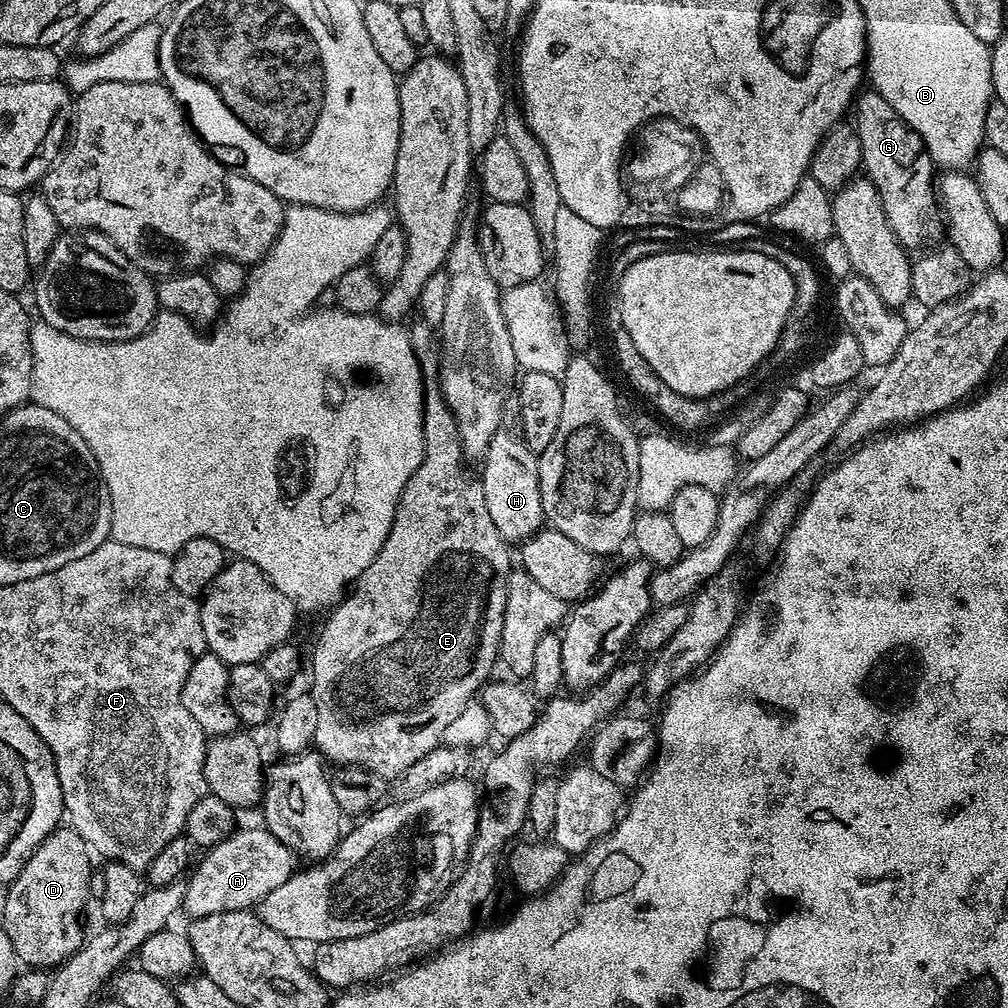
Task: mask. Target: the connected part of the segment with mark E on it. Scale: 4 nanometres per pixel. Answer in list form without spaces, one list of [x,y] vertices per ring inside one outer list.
[[[415,321],[415,325],[409,327],[408,333],[411,338],[411,346],[415,352],[415,356],[419,360],[420,372],[424,376],[424,421],[422,422],[422,434],[424,435],[424,453],[422,454],[422,462],[418,466],[418,470],[414,470],[414,474],[410,478],[410,482],[406,482],[406,486],[402,490],[402,494],[398,498],[398,506],[396,507],[396,513],[394,514],[394,522],[390,526],[390,534],[386,538],[386,542],[382,546],[382,550],[378,550],[378,554],[374,558],[374,562],[370,562],[370,566],[366,566],[366,570],[362,570],[362,574],[356,579],[355,584],[351,585],[350,591],[345,595],[344,599],[336,605],[335,608],[331,609],[328,621],[325,622],[324,626],[320,630],[320,637],[316,640],[316,649],[312,652],[312,688],[310,688],[310,695],[316,700],[318,706],[318,730],[316,731],[316,738],[314,741],[315,747],[318,749],[319,755],[323,757],[325,761],[331,762],[333,760],[336,766],[359,766],[363,769],[367,769],[370,772],[376,772],[378,775],[384,777],[386,781],[392,782],[395,776],[398,778],[403,777],[405,772],[418,763],[424,755],[430,754],[435,748],[441,747],[443,731],[446,730],[446,726],[450,722],[454,721],[454,718],[458,714],[462,714],[468,703],[474,700],[474,697],[479,693],[480,689],[485,684],[489,683],[490,677],[493,675],[492,667],[498,664],[498,657],[500,654],[500,639],[502,638],[502,622],[504,621],[504,611],[506,610],[506,594],[508,593],[508,573],[513,571],[514,560],[508,557],[509,545],[500,536],[498,530],[494,528],[493,519],[490,518],[489,511],[486,510],[486,502],[483,501],[483,488],[480,485],[479,479],[474,475],[471,476],[468,473],[466,463],[466,457],[462,450],[462,442],[460,441],[460,435],[458,434],[458,422],[454,422],[454,414],[450,410],[450,406],[446,402],[446,398],[441,393],[439,379],[440,368],[440,356],[439,356],[439,343],[431,325],[428,325],[424,321]]]

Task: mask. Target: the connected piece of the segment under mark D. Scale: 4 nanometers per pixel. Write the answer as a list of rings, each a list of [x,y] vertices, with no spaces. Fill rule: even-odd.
[[[61,826],[40,843],[20,873],[7,885],[2,927],[6,930],[12,948],[16,951],[16,959],[21,965],[29,969],[52,970],[83,947],[86,931],[80,925],[80,911],[88,900],[88,887],[92,884],[92,860],[94,861],[94,856],[88,843],[71,826]]]

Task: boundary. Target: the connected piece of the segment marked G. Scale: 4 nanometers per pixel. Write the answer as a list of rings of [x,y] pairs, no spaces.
[[[874,90],[861,91],[854,101],[855,112],[854,127],[858,142],[862,142],[862,168],[882,198],[890,230],[894,230],[905,250],[935,249],[945,239],[946,221],[934,176],[932,180],[932,155],[925,148],[920,135],[896,113],[886,98],[882,98],[882,94]]]

